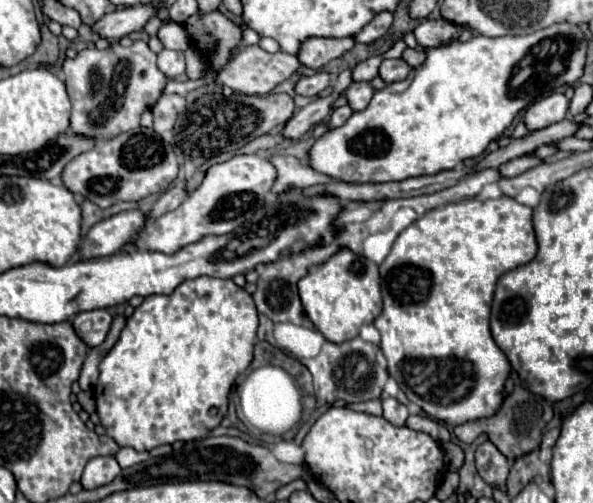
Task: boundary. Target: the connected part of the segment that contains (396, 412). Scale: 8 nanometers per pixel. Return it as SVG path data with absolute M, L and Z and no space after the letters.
M384 398L382 400L382 408L384 408L384 418L396 426L404 426L406 418L408 418L408 408L398 402L396 398Z

